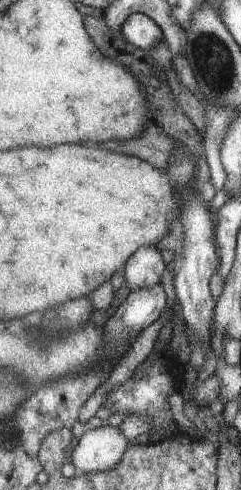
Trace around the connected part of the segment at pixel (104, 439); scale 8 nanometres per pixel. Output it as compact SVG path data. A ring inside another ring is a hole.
M102 424L85 429L71 452L71 464L77 473L96 473L110 468L125 454L129 442L119 428Z

